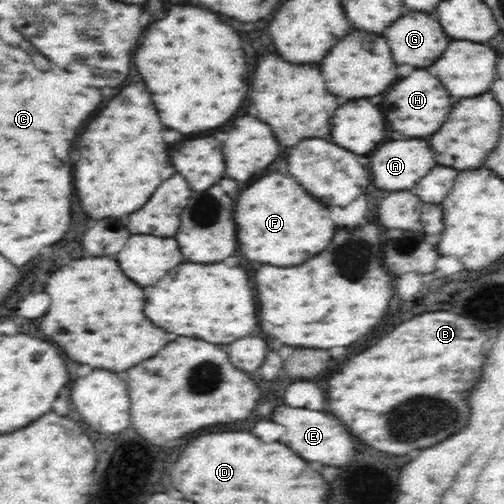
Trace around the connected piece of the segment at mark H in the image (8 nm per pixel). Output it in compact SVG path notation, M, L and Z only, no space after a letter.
M414 70L408 78L396 82L384 102L382 102L382 108L384 108L384 114L390 122L390 126L396 130L396 132L402 132L404 136L410 136L410 138L424 138L424 136L430 136L434 134L448 118L450 110L452 110L452 96L446 92L444 84L434 76L430 74L428 70Z

